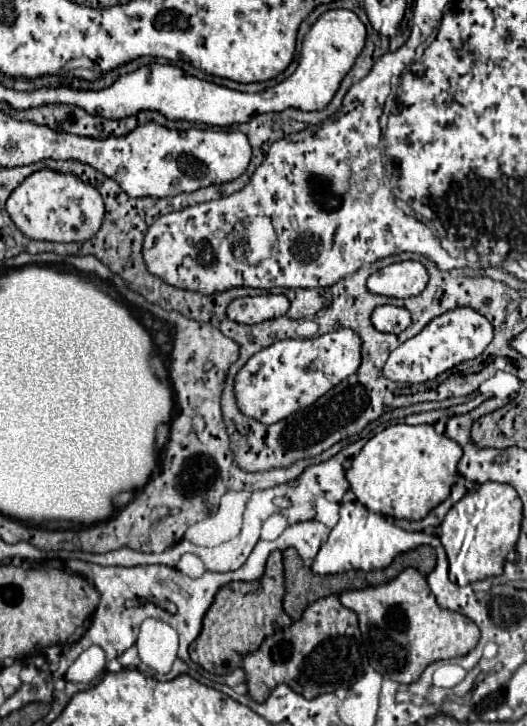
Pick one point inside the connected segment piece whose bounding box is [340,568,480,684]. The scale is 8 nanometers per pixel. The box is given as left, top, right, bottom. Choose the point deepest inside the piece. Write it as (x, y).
(403, 629)

